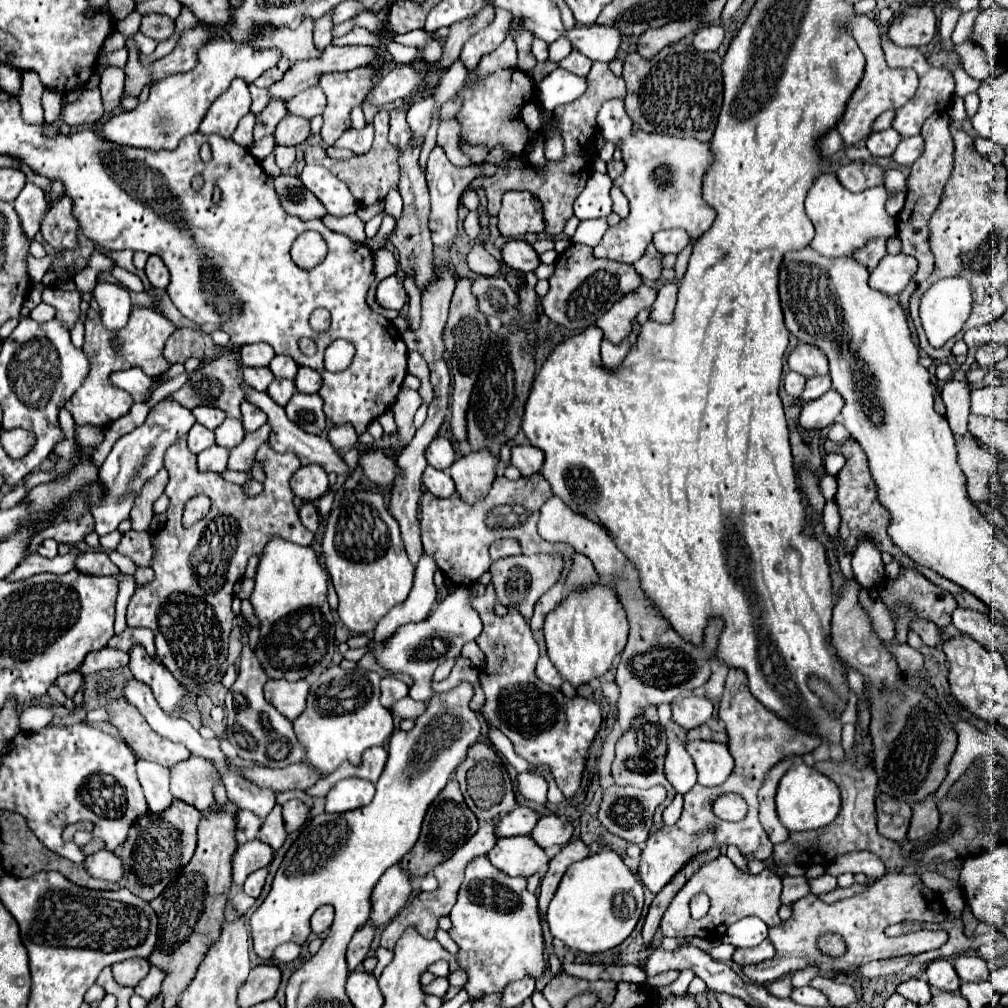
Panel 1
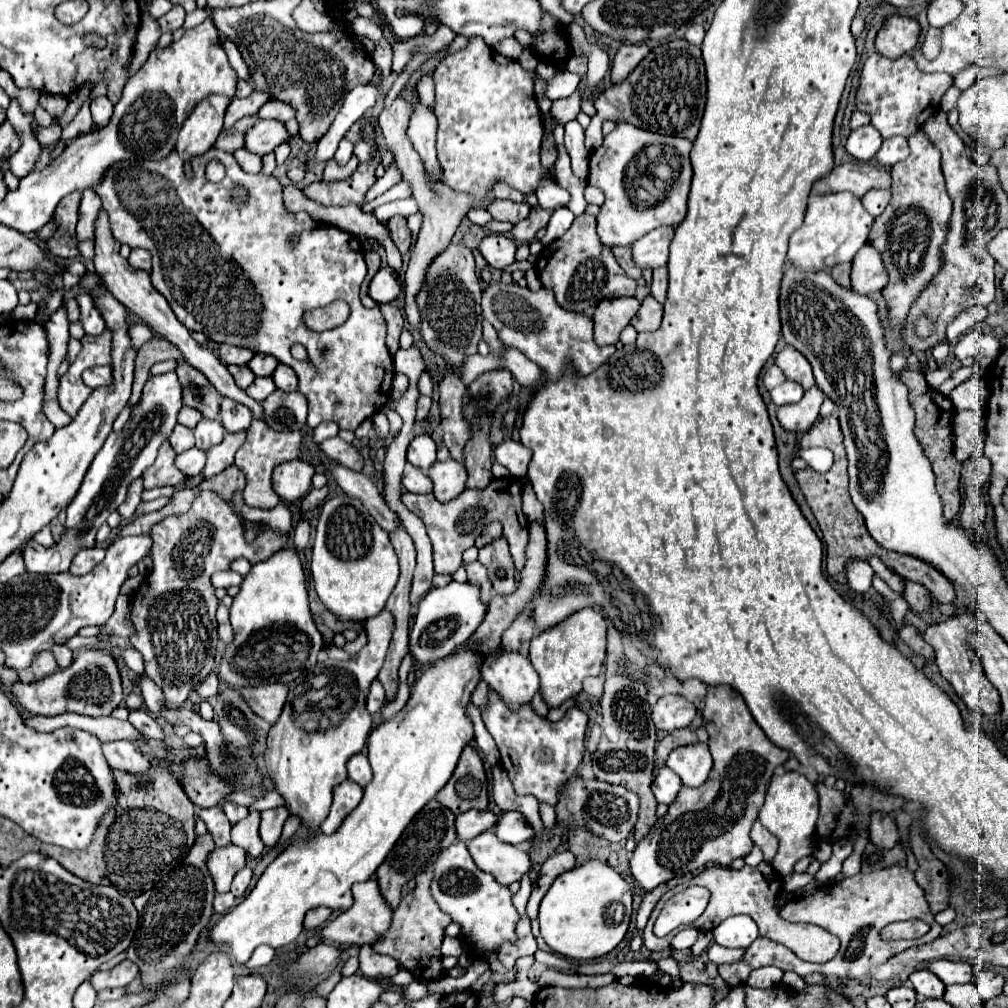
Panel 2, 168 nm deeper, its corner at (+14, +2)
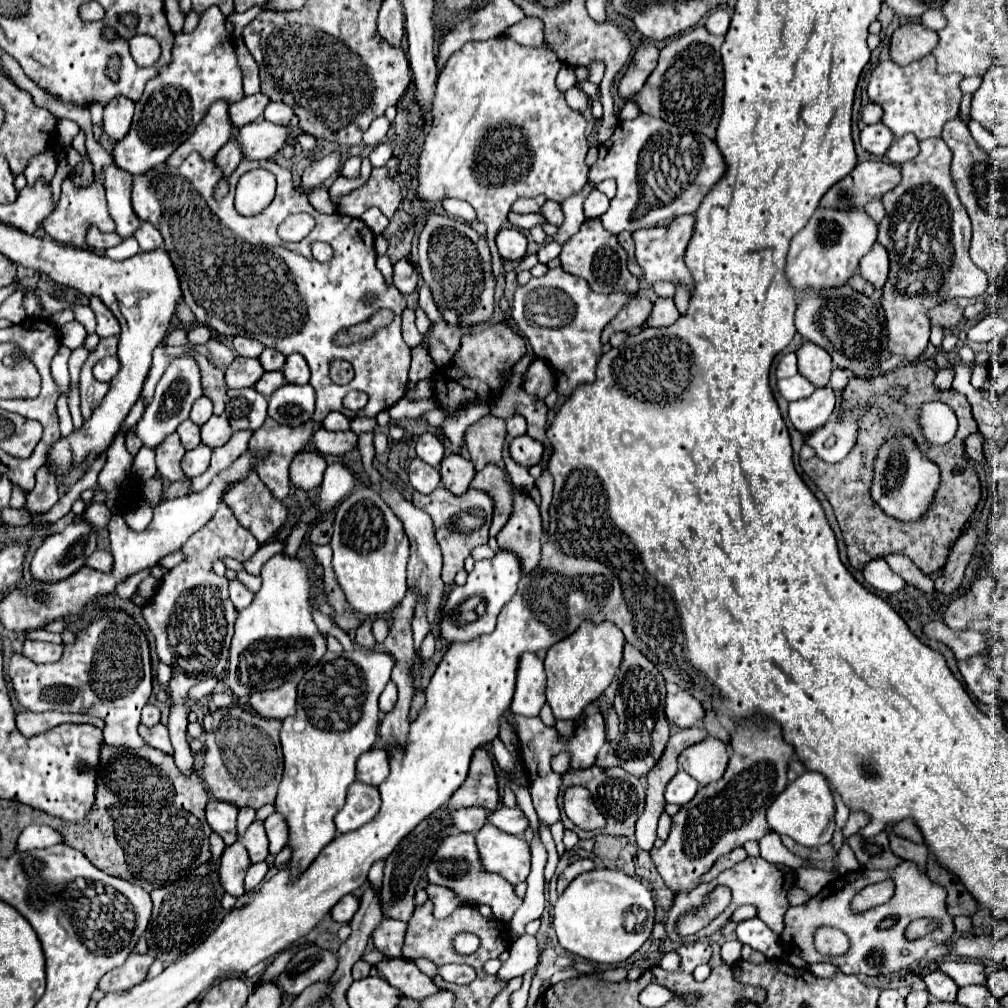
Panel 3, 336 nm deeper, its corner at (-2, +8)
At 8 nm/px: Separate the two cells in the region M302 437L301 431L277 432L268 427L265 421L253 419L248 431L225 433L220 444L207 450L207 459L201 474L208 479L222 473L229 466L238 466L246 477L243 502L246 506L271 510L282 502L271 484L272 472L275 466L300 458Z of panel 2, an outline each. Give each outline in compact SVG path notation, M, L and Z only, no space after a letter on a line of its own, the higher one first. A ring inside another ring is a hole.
M252 420L246 440L235 454L235 465L246 477L246 487L243 489L243 502L246 506L271 510L282 502L271 484L272 472L275 466L300 458L302 437L301 431L277 432L268 427L265 421Z
M247 431L225 433L220 444L207 450L207 459L202 470L205 479L222 473L229 466L235 465L236 451L242 447L247 437Z

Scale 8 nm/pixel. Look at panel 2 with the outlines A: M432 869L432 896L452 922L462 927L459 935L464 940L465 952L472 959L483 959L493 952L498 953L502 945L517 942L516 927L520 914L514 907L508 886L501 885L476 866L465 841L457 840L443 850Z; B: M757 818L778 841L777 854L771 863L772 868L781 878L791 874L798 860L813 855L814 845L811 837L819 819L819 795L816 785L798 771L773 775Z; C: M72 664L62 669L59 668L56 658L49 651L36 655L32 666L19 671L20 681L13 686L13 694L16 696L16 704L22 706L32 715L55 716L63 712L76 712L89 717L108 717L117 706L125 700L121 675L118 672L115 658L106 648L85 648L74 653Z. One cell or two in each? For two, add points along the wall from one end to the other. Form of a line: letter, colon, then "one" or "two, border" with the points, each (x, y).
A: one
B: one
C: two, border (59, 668), (37, 681), (20, 681)

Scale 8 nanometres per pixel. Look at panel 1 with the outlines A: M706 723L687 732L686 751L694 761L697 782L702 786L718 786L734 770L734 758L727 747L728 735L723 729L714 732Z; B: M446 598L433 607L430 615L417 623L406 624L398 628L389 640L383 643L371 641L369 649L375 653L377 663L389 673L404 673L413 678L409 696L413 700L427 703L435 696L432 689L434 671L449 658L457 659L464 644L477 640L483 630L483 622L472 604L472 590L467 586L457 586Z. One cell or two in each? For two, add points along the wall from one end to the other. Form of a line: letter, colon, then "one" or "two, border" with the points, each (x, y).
A: two, border (685, 743), (694, 739), (726, 743)
B: one

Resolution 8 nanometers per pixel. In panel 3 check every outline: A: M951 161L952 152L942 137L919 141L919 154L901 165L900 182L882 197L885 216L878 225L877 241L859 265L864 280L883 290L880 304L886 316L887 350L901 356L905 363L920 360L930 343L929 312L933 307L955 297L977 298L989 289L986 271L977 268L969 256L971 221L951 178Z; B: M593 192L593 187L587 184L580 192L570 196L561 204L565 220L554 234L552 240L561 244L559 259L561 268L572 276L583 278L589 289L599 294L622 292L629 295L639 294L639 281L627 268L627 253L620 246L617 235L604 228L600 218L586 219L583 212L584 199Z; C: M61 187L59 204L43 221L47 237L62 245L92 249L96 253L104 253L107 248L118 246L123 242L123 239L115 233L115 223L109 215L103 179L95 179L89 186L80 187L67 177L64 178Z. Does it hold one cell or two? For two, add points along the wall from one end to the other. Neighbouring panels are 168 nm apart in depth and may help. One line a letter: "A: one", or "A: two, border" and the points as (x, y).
A: two, border (876, 241), (885, 249), (888, 257), (888, 272), (881, 287), (882, 289)
B: two, border (587, 219), (581, 224), (577, 232), (561, 245)
C: two, border (114, 233), (102, 232), (97, 227), (92, 226), (85, 234), (86, 243), (89, 248)

